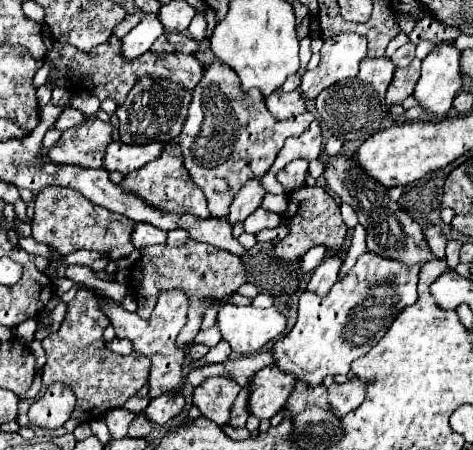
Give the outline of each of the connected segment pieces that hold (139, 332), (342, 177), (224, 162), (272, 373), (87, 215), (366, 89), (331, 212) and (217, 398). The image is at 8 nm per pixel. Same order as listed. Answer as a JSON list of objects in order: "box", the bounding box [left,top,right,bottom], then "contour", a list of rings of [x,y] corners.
[{"box":[96,290,188,398],"contour":[[[178,290],[162,291],[158,295],[158,302],[152,312],[150,320],[142,320],[136,312],[128,312],[120,302],[114,302],[106,296],[96,296],[100,310],[108,316],[110,324],[116,328],[118,338],[128,338],[134,344],[134,350],[148,356],[152,360],[150,368],[150,398],[160,396],[164,392],[172,392],[176,388],[182,388],[184,384],[184,364],[186,364],[186,354],[182,348],[176,346],[176,336],[180,328],[186,324],[186,308],[188,300],[184,292]]]},{"box":[324,156,436,266],"contour":[[[342,156],[332,158],[326,164],[324,178],[326,178],[328,188],[334,190],[344,204],[350,204],[358,212],[360,224],[368,232],[366,242],[368,242],[370,252],[374,252],[382,258],[404,262],[406,266],[426,264],[426,262],[436,260],[436,256],[430,252],[430,246],[426,244],[422,226],[418,222],[414,222],[408,214],[400,212],[398,204],[388,198],[388,190],[382,190],[382,186],[378,186],[378,182],[374,182],[372,178],[366,178],[366,174],[362,174],[362,170],[358,170],[358,166],[354,166],[354,162],[350,158],[342,158]]]},{"box":[178,62,314,218],"contour":[[[220,62],[206,66],[200,84],[194,88],[178,144],[184,154],[186,170],[190,172],[196,186],[200,186],[206,194],[212,216],[224,218],[238,190],[250,178],[260,178],[266,174],[286,138],[302,134],[302,130],[306,130],[312,120],[314,116],[306,112],[298,118],[278,122],[266,110],[264,98],[258,94],[258,90],[242,94],[238,76],[234,70],[230,70],[230,66]]]},{"box":[248,364,294,420],"contour":[[[274,364],[258,370],[250,382],[248,412],[258,420],[272,418],[286,404],[292,386],[294,378],[290,378],[290,374],[282,374]]]},{"box":[32,186,134,260],"contour":[[[46,186],[36,194],[36,214],[32,220],[32,238],[46,244],[56,254],[72,254],[76,250],[96,250],[110,260],[128,256],[134,250],[132,230],[134,220],[124,214],[108,212],[102,206],[94,206],[78,190],[66,186]]]},{"box":[318,58,394,154],"contour":[[[364,58],[356,78],[336,82],[334,86],[318,94],[318,114],[322,118],[324,136],[336,136],[344,144],[346,154],[354,154],[358,146],[382,130],[382,122],[388,114],[386,90],[394,78],[394,64],[388,58]]]},{"box":[274,186,348,262],"contour":[[[300,186],[294,188],[288,200],[288,208],[284,214],[280,214],[282,218],[282,226],[288,228],[288,236],[278,240],[274,244],[274,254],[286,262],[298,262],[310,248],[314,246],[326,246],[328,254],[340,254],[340,248],[346,240],[346,232],[348,226],[344,224],[342,216],[340,216],[340,206],[336,204],[336,200],[326,192],[326,188],[322,186]]]},{"box":[192,378,242,426],"contour":[[[206,378],[192,392],[192,406],[196,406],[202,416],[210,418],[218,426],[224,426],[230,416],[230,406],[242,388],[230,378]]]}]

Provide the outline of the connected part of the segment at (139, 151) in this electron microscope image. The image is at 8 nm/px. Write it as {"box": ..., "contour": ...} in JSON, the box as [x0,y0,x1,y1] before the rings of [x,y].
{"box":[104,142,162,174],"contour":[[[110,142],[106,146],[106,156],[104,156],[104,168],[110,170],[118,170],[122,174],[128,174],[132,170],[142,168],[144,164],[152,162],[154,158],[158,158],[162,150],[160,142],[152,142],[146,146],[130,146],[124,142]]]}

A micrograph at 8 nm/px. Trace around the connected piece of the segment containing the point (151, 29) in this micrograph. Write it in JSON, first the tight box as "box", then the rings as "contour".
{"box":[122,14,164,58],"contour":[[[148,14],[142,18],[142,22],[132,28],[124,38],[122,38],[122,52],[126,58],[136,58],[144,52],[150,50],[150,46],[164,34],[164,26],[160,24],[158,14]]]}

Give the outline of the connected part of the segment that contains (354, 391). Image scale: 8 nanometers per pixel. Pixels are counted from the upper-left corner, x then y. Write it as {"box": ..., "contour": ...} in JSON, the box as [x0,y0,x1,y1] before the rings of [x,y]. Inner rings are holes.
{"box":[330,378,366,416],"contour":[[[352,378],[344,384],[332,384],[330,386],[330,406],[334,410],[334,414],[338,416],[346,416],[348,412],[356,410],[358,404],[362,404],[366,396],[366,390],[364,390],[364,384],[360,384],[358,378]]]}

